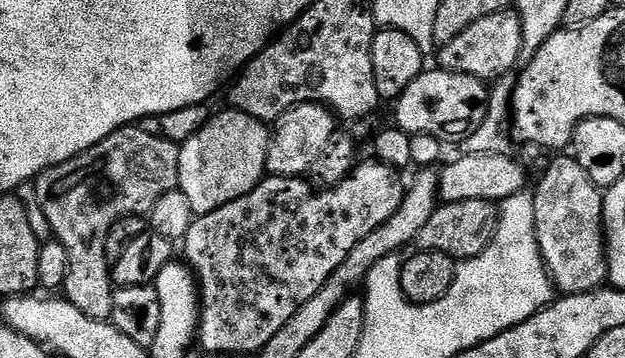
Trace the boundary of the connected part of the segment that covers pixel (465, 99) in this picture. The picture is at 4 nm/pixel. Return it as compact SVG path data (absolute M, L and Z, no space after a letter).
M439 67L425 68L424 72L418 75L418 79L414 79L414 83L410 83L410 87L406 87L406 91L402 91L402 95L396 98L394 102L394 108L396 108L395 128L412 135L434 135L445 143L463 142L464 138L470 136L474 131L478 131L478 127L482 127L488 114L489 92L489 86L476 77L465 73L452 73L449 69Z

